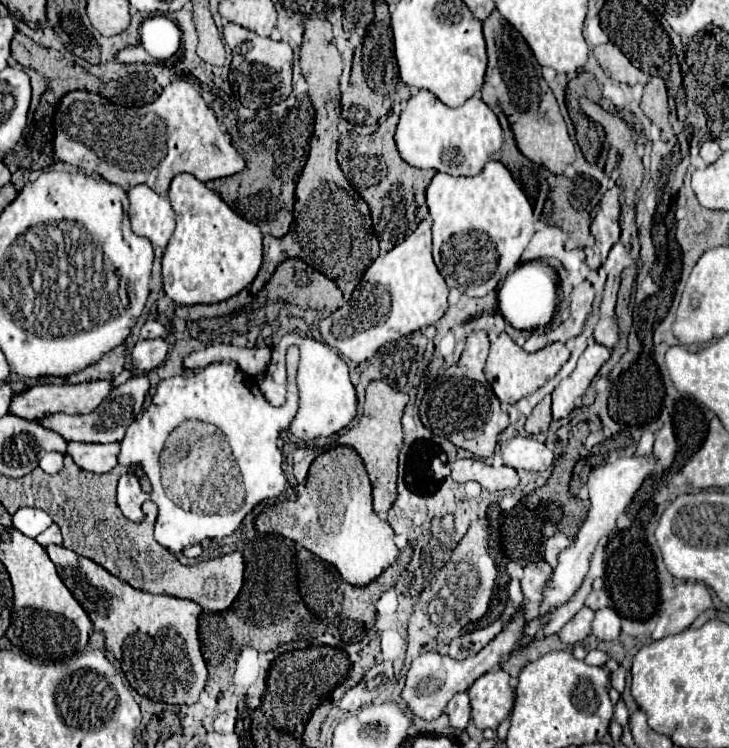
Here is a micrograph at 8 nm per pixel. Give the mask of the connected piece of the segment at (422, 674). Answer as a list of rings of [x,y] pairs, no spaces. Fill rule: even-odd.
[[[518,609],[514,611],[514,615],[506,621],[504,629],[474,657],[470,659],[464,659],[464,661],[456,661],[456,659],[450,659],[446,655],[440,655],[440,653],[424,653],[420,657],[416,657],[412,661],[412,667],[408,669],[406,673],[406,685],[402,689],[402,701],[406,703],[406,707],[412,711],[412,715],[424,719],[424,721],[434,721],[438,719],[448,701],[456,695],[456,693],[464,693],[468,691],[468,687],[484,673],[488,673],[490,669],[498,667],[500,663],[504,663],[506,657],[512,655],[512,651],[520,645],[520,639],[524,637],[524,625],[528,621],[528,615],[526,615],[526,609]]]

